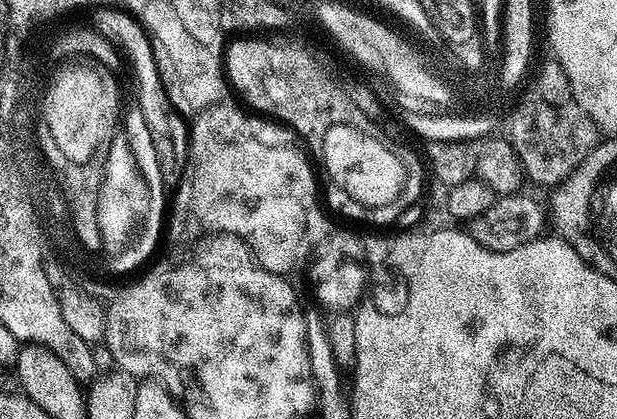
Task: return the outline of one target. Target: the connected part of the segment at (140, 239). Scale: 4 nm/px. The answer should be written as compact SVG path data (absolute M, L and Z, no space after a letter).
M138 116L133 117L133 121L126 128L126 136L132 145L122 136L116 136L107 150L104 160L104 185L97 206L97 220L102 238L101 249L105 251L109 270L116 274L128 274L138 269L153 254L160 236L162 238L166 216L166 204L164 208L166 192L163 187L157 186L160 171L156 166L152 139L144 121Z

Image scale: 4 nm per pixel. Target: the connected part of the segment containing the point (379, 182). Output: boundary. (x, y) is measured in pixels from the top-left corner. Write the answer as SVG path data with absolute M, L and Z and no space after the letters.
M340 123L330 126L330 130L326 130L326 134L318 145L318 151L324 155L324 168L328 171L329 176L327 179L346 190L350 198L357 199L358 202L364 203L368 207L378 208L386 206L386 202L394 202L394 198L398 198L398 194L404 185L402 162L398 162L398 158L392 153L391 147L387 143L384 145L382 141L380 136L362 134L360 128Z

